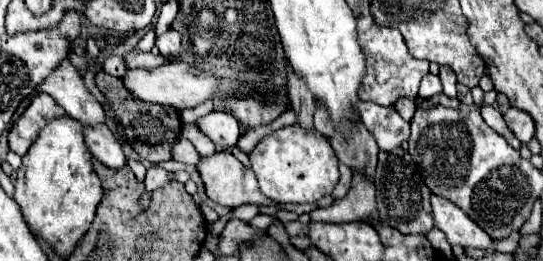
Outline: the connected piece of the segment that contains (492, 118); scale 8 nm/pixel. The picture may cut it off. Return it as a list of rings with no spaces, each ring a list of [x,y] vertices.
[[[485,106],[485,108],[481,108],[481,116],[483,116],[483,120],[485,120],[493,130],[497,130],[497,132],[507,140],[509,146],[513,146],[515,150],[521,148],[521,142],[515,140],[515,136],[507,130],[505,120],[503,120],[503,114],[501,114],[495,106]]]

